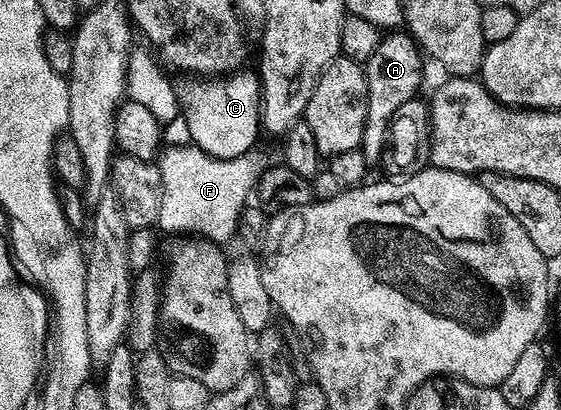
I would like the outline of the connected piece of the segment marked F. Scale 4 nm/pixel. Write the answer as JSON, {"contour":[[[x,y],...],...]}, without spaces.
{"contour":[[[165,147],[158,157],[162,174],[162,210],[158,210],[155,227],[161,233],[201,232],[198,234],[203,239],[221,246],[227,245],[227,240],[237,235],[241,213],[253,195],[262,165],[252,154],[219,160],[201,148],[187,147]]]}

